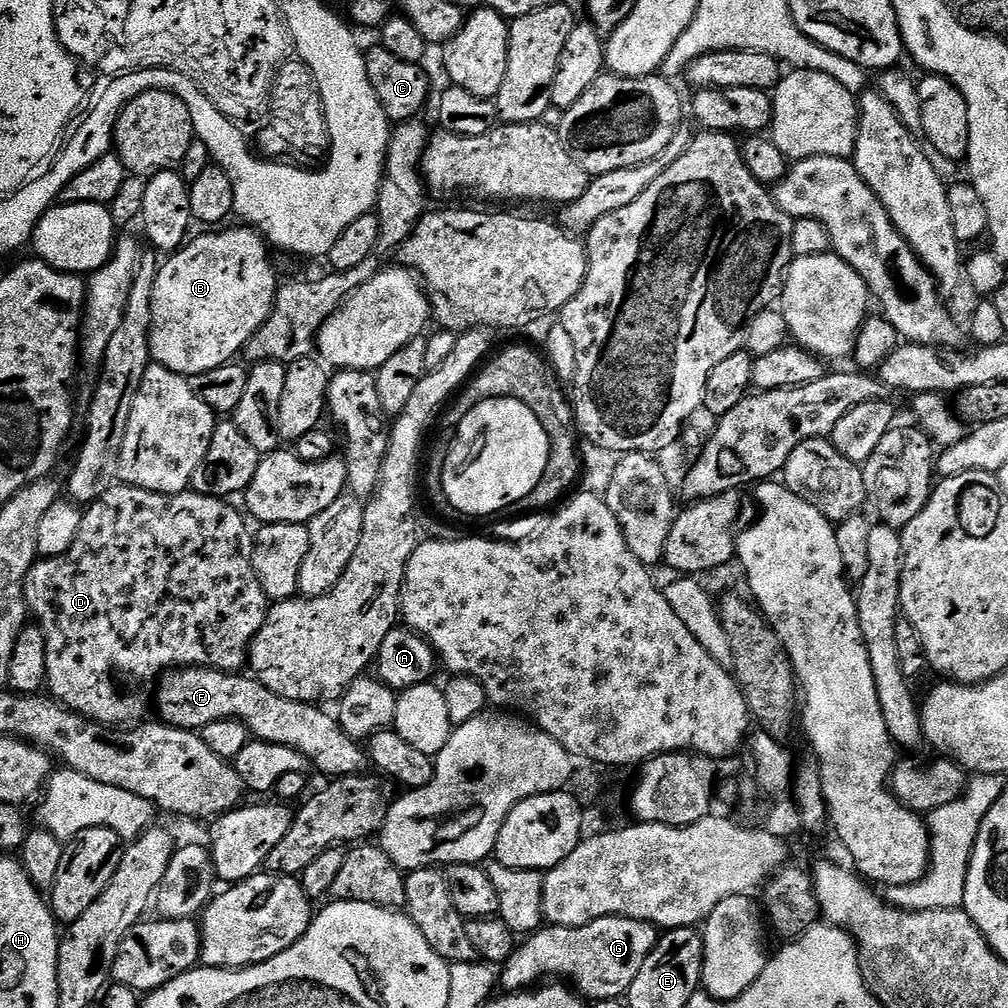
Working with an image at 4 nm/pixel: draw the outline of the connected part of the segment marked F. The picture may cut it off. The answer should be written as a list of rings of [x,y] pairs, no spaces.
[[[195,666],[163,673],[155,685],[159,719],[171,728],[185,728],[187,732],[210,726],[210,722],[237,720],[248,727],[255,739],[298,750],[298,754],[302,754],[311,767],[313,764],[322,775],[328,776],[324,778],[354,776],[365,771],[365,749],[348,737],[333,713],[331,716],[328,710],[315,704],[282,698],[271,692],[258,678],[244,675]]]

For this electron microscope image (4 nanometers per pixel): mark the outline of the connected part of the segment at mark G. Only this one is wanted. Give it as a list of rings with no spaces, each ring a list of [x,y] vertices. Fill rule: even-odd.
[[[621,916],[598,918],[594,922],[582,925],[581,928],[557,924],[544,926],[539,932],[531,933],[516,947],[512,957],[499,969],[498,984],[505,993],[511,994],[531,989],[545,978],[563,978],[585,1001],[618,1000],[627,997],[634,978],[638,978],[638,970],[642,970],[642,965],[646,962],[646,958],[650,958],[660,938],[661,933],[656,925]]]

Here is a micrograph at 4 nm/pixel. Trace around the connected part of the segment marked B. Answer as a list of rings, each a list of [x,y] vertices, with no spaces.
[[[239,226],[208,230],[197,240],[189,239],[156,269],[152,299],[152,359],[166,370],[180,376],[197,376],[206,370],[235,361],[244,351],[250,337],[264,325],[276,304],[276,268],[268,257],[270,245],[255,228]]]

